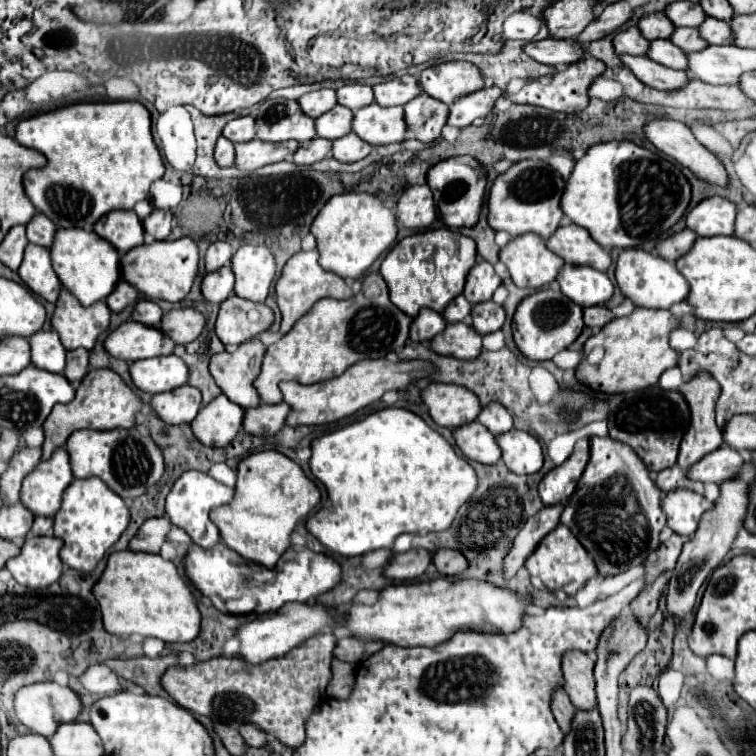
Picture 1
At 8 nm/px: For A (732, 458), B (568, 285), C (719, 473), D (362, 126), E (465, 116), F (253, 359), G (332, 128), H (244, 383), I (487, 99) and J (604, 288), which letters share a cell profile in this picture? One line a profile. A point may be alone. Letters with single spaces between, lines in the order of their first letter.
A C
B J
D
E I
F H
G

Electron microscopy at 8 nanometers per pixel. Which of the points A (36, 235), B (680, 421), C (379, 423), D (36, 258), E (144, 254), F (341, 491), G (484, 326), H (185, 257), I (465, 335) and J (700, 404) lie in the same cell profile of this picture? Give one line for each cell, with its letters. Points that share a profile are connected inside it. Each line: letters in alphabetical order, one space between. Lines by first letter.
A
B
C F
D
E H
G
I
J

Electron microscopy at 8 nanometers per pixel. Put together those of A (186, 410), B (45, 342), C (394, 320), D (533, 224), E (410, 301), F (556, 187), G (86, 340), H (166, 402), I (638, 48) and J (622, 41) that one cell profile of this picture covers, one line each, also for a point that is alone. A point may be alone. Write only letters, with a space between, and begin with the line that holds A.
A H
B
C
D F
E
G
I J

